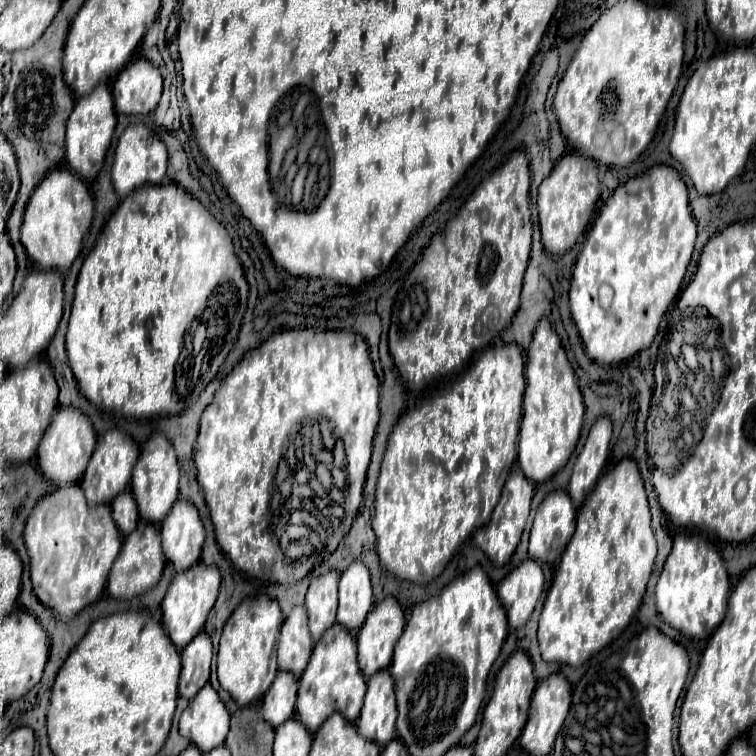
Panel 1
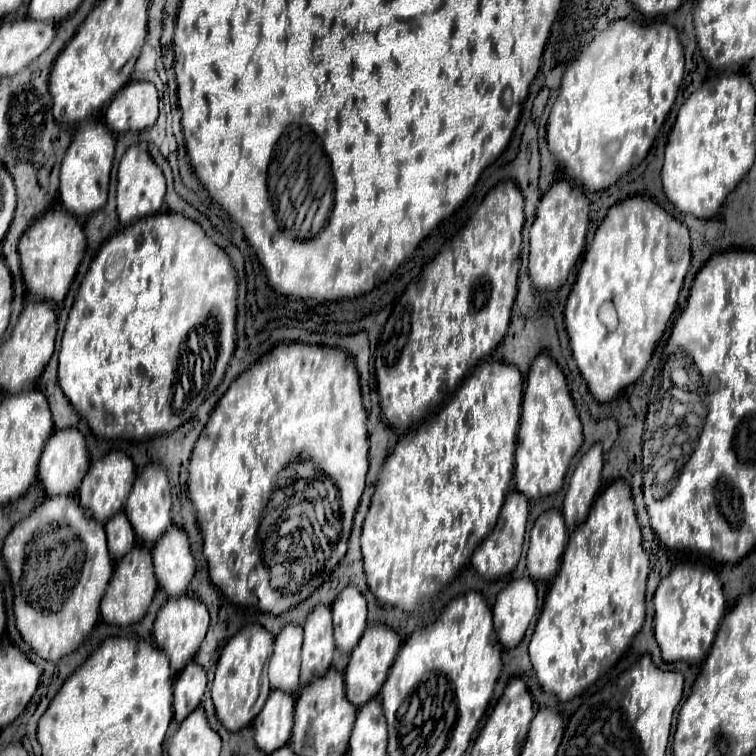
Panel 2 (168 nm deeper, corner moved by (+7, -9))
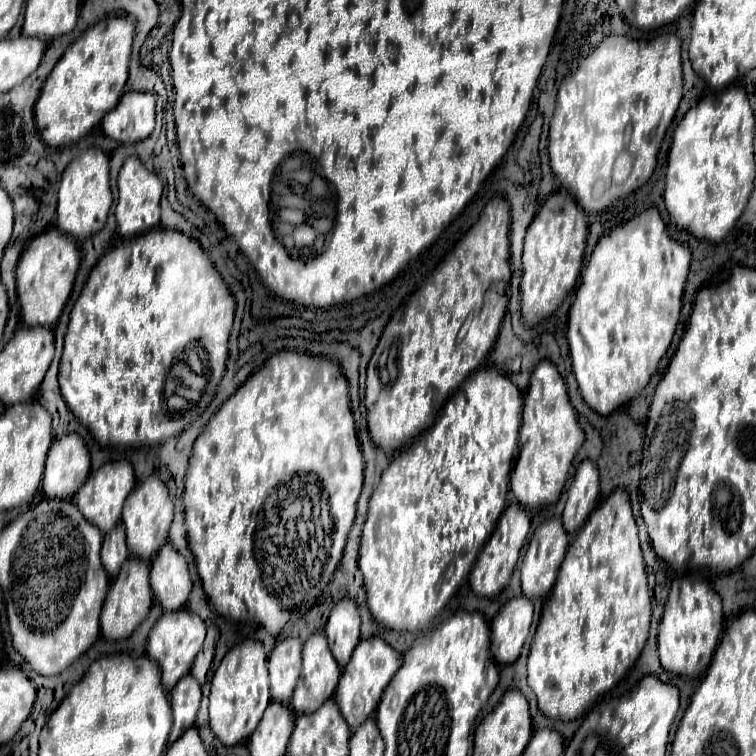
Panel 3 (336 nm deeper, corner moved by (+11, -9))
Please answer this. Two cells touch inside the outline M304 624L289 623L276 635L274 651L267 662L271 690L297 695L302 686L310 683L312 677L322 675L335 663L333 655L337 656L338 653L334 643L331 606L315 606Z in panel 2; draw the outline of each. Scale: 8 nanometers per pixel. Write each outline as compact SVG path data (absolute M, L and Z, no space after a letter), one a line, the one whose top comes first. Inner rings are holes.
M317 605L307 615L302 625L302 657L300 686L310 683L312 677L320 676L335 663L333 655L338 655L334 643L334 626L331 606Z
M289 623L282 628L276 635L274 651L267 662L270 689L297 695L301 688L303 627Z

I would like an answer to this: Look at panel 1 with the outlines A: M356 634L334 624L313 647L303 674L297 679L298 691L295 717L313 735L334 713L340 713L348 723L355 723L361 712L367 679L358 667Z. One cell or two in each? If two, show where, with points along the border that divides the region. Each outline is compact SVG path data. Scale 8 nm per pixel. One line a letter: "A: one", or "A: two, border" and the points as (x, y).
A: one

